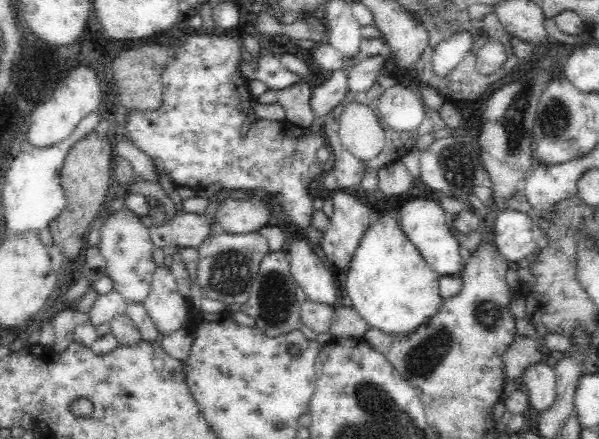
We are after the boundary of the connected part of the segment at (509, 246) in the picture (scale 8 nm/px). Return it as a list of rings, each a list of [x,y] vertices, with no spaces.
[[[502,210],[493,224],[493,241],[496,250],[511,266],[538,247],[538,240],[543,229],[538,226],[538,219],[518,210]]]

